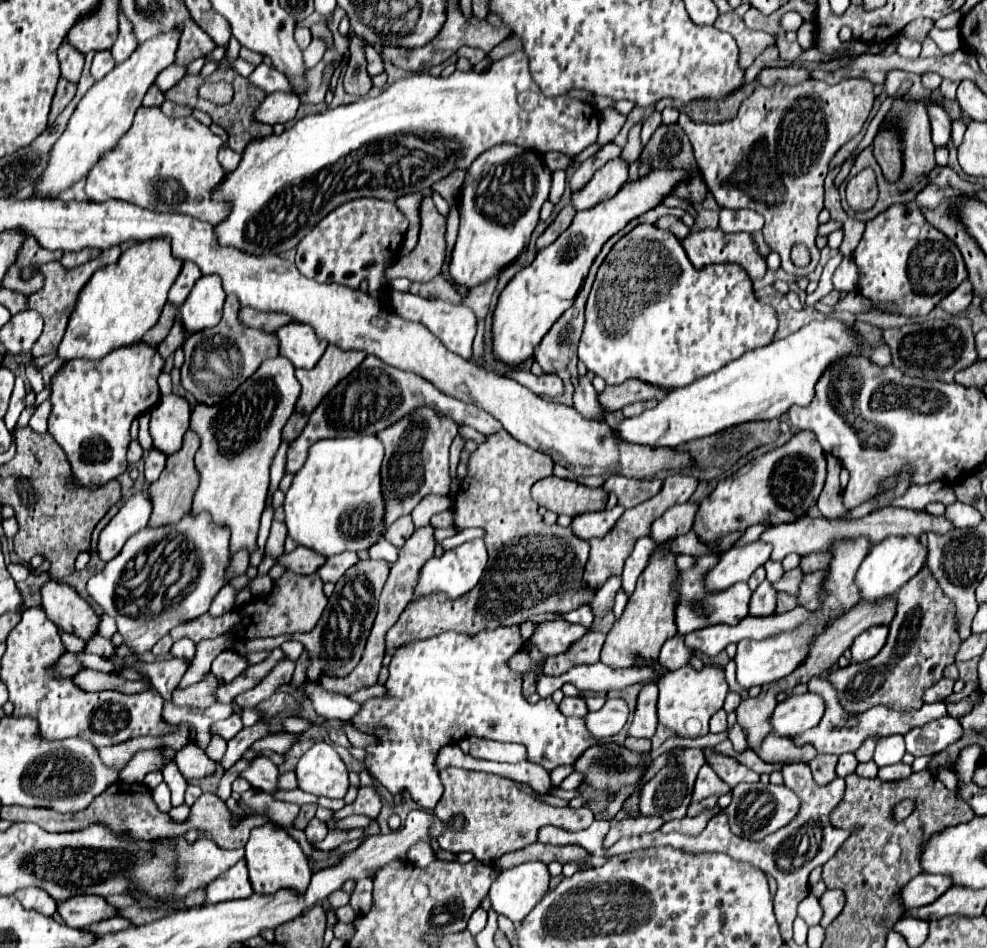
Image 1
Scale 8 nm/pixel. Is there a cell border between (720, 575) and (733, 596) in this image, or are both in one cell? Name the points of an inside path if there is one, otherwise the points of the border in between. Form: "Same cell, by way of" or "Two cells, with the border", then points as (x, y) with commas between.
Two cells, with the border (720, 555), (715, 567), (712, 567), (702, 577), (705, 590), (720, 592), (725, 591), (736, 583), (747, 582)

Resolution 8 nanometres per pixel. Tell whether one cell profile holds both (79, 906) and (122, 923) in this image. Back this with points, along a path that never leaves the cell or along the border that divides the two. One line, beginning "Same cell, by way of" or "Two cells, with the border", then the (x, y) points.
Two cells, with the border (87, 929), (89, 928), (89, 926), (95, 925), (96, 923), (100, 924), (102, 921), (111, 919), (112, 917), (119, 916)

